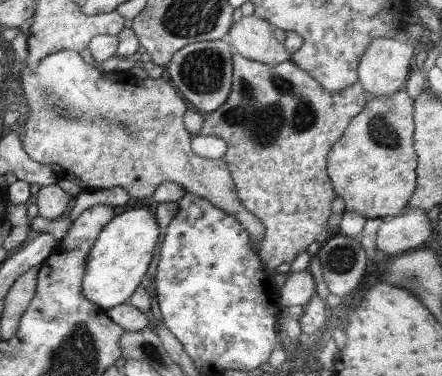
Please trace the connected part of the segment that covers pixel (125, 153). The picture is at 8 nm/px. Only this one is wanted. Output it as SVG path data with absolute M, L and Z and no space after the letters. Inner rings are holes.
M57 50L41 58L35 70L29 70L27 62L23 62L21 87L21 98L27 98L29 102L25 136L21 144L31 159L50 166L57 178L73 180L83 190L121 186L131 197L139 199L153 195L161 183L181 183L187 192L206 198L216 208L232 215L245 228L252 242L261 243L264 240L265 226L241 205L225 158L205 159L193 152L191 141L194 134L184 127L183 122L189 108L185 98L166 77L147 77L142 82L139 78L130 78L125 71L107 75L85 62L79 53Z

